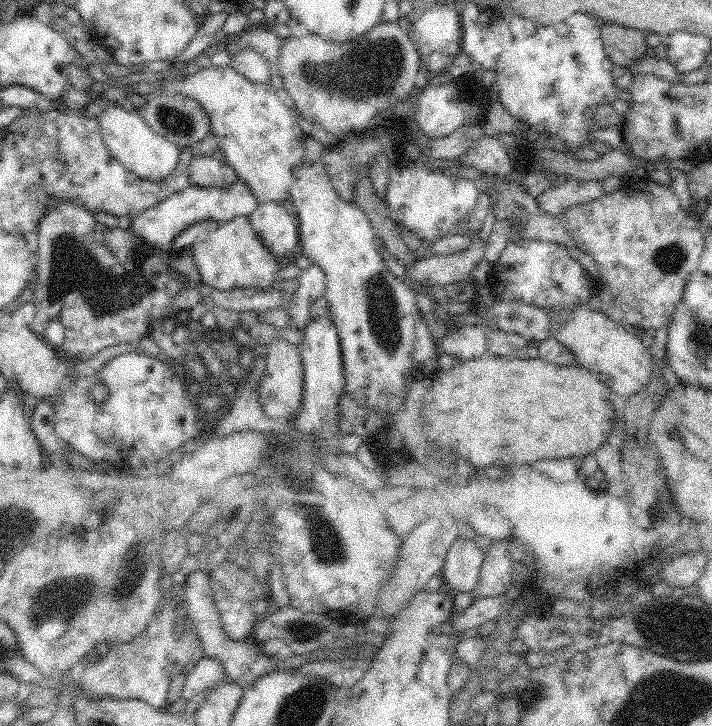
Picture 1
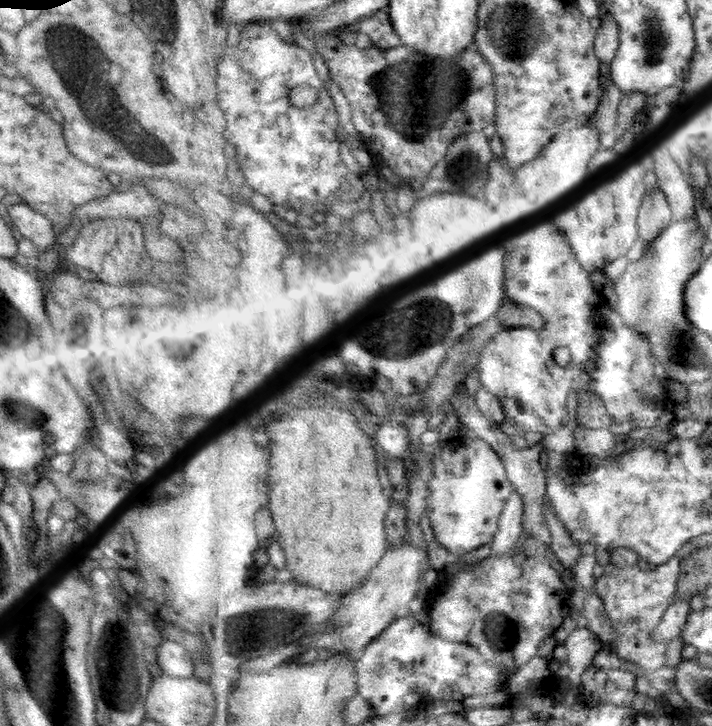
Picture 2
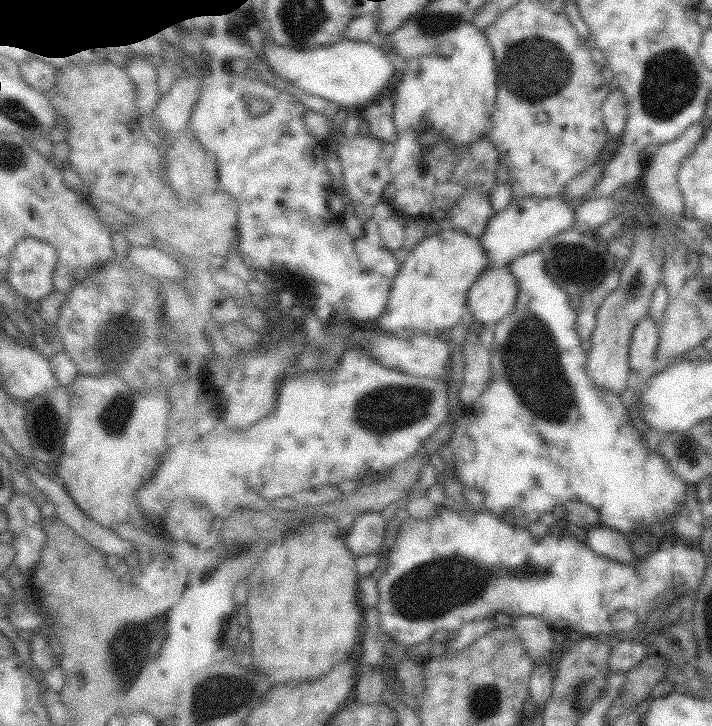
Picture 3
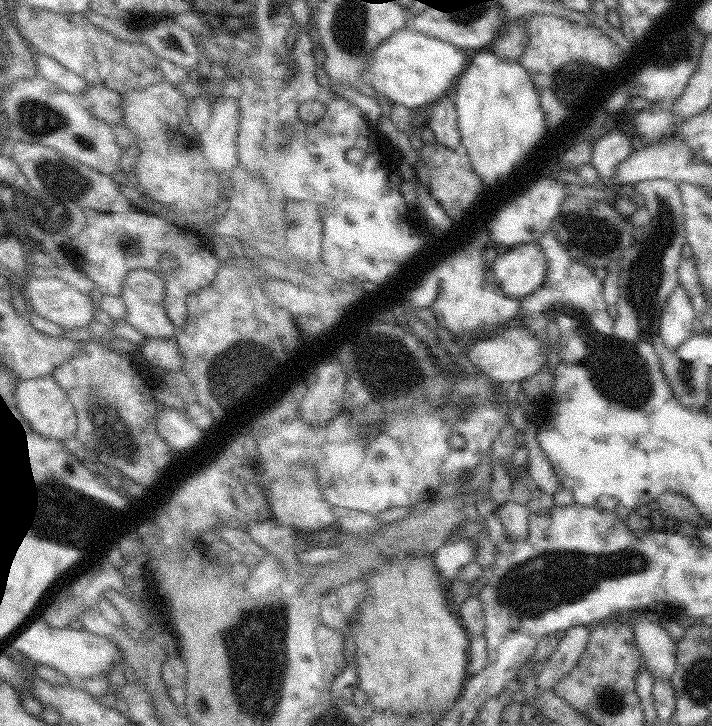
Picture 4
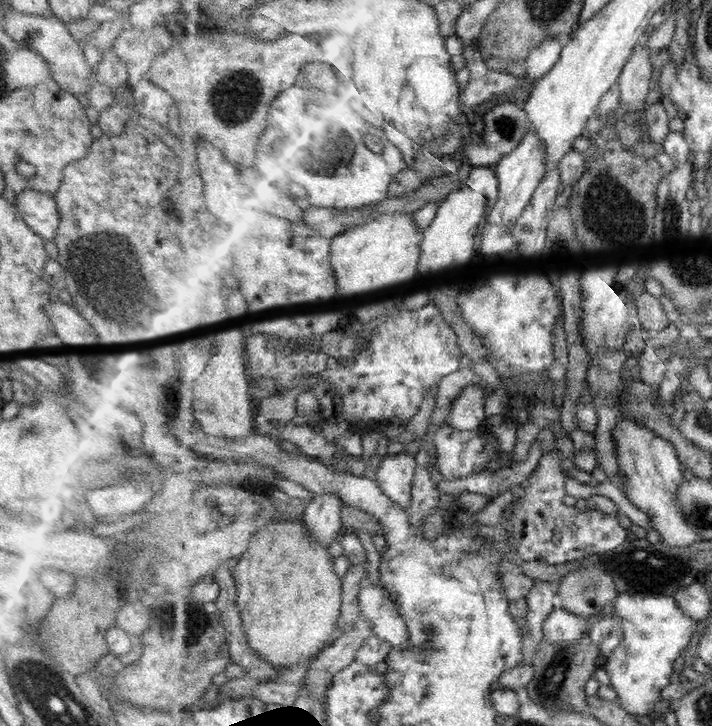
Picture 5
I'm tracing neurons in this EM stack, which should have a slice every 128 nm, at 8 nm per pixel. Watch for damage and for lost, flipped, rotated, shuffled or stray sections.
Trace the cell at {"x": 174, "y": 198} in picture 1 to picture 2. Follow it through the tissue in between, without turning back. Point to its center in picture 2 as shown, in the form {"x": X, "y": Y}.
{"x": 607, "y": 356}

